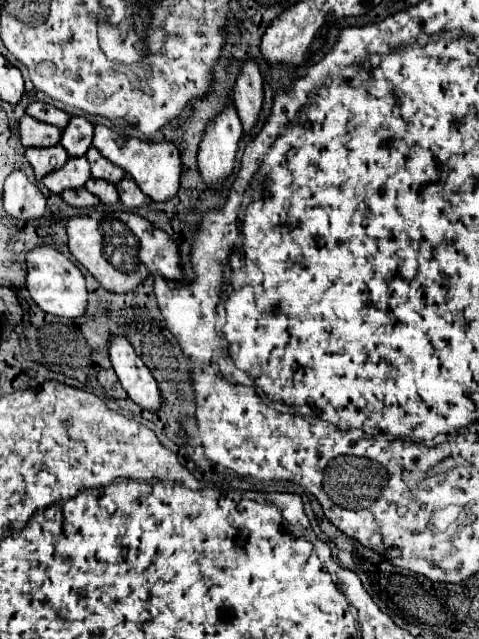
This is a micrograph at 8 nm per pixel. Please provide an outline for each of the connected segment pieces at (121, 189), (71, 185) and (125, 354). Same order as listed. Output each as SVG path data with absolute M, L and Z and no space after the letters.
M124 175L124 179L116 185L118 189L118 195L120 195L120 201L126 205L126 207L142 207L142 205L148 205L152 199L148 195L144 195L140 191L140 187L134 183L134 179L130 175Z
M70 157L64 167L48 173L42 183L52 193L62 193L64 189L80 189L90 179L90 163L86 157Z
M110 335L108 353L112 369L116 371L122 387L128 391L128 397L148 411L160 409L162 397L156 379L136 355L130 341L122 335Z

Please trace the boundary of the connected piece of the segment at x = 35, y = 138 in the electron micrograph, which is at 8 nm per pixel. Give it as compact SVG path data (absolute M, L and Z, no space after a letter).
M30 115L20 119L20 139L24 147L54 147L60 143L60 137L62 131L58 127L32 119Z

